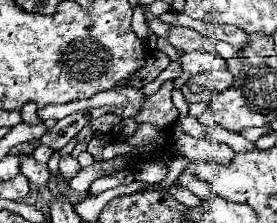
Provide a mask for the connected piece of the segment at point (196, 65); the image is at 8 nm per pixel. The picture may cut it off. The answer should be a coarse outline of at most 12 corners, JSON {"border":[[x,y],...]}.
{"border":[[208,51],[184,53],[180,65],[186,73],[224,71],[226,59]]}

